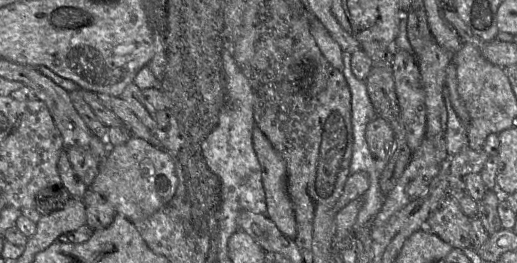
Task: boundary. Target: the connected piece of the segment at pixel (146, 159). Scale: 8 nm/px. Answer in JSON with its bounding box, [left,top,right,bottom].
[90,137,178,221]

